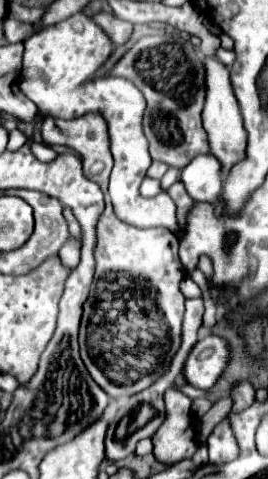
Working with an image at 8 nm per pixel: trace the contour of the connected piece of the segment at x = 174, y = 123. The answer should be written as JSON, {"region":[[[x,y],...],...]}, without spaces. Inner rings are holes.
{"region":[[[157,34],[137,40],[123,58],[105,74],[105,76],[123,76],[131,80],[145,96],[147,108],[143,112],[143,132],[149,142],[149,154],[153,160],[165,162],[167,166],[187,166],[197,154],[209,152],[207,134],[201,126],[203,110],[203,62],[193,46],[179,34]]]}

